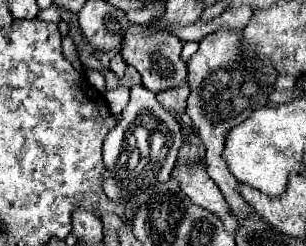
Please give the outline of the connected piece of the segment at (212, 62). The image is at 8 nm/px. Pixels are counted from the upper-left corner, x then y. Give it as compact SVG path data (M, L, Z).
M219 29L215 33L207 35L203 41L199 41L199 49L187 63L187 69L189 69L187 83L191 87L191 95L187 101L187 113L205 143L207 173L221 189L227 205L231 207L231 213L237 219L243 219L249 215L251 209L239 195L239 191L237 191L239 183L229 173L227 163L221 157L223 141L231 127L243 123L247 117L251 117L251 113L255 109L259 109L267 103L269 95L275 89L275 81L277 81L279 73L273 69L273 65L271 65L271 61L267 61L267 57L259 57L251 49L251 45L243 45L241 29L237 29L237 31Z

